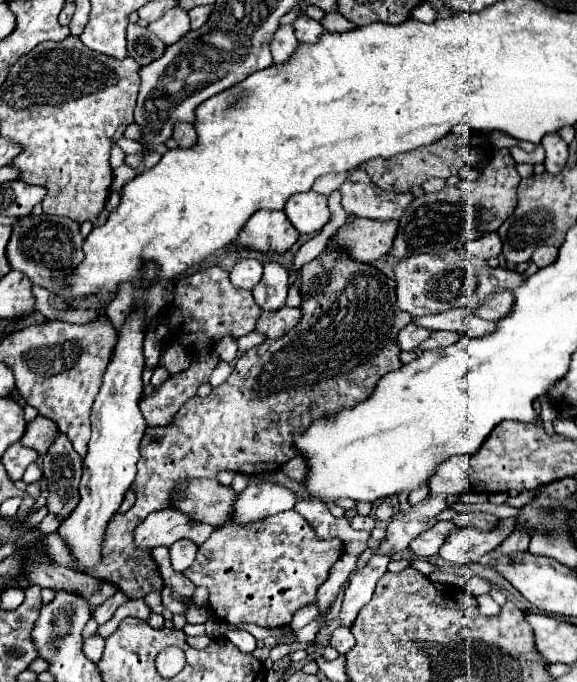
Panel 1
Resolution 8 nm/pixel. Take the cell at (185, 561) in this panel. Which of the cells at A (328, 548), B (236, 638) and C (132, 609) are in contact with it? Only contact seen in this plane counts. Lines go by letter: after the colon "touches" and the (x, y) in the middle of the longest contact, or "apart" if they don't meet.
A: touches (193, 561)
B: apart
C: apart

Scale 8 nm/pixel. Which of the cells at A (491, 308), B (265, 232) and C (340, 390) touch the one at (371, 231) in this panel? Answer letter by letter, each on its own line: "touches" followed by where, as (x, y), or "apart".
A: apart
B: apart
C: touches (349, 254)

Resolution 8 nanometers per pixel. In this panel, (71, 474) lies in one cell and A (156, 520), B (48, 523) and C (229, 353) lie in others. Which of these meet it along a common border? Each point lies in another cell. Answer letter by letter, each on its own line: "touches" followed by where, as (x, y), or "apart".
A: apart
B: touches (55, 515)
C: apart

